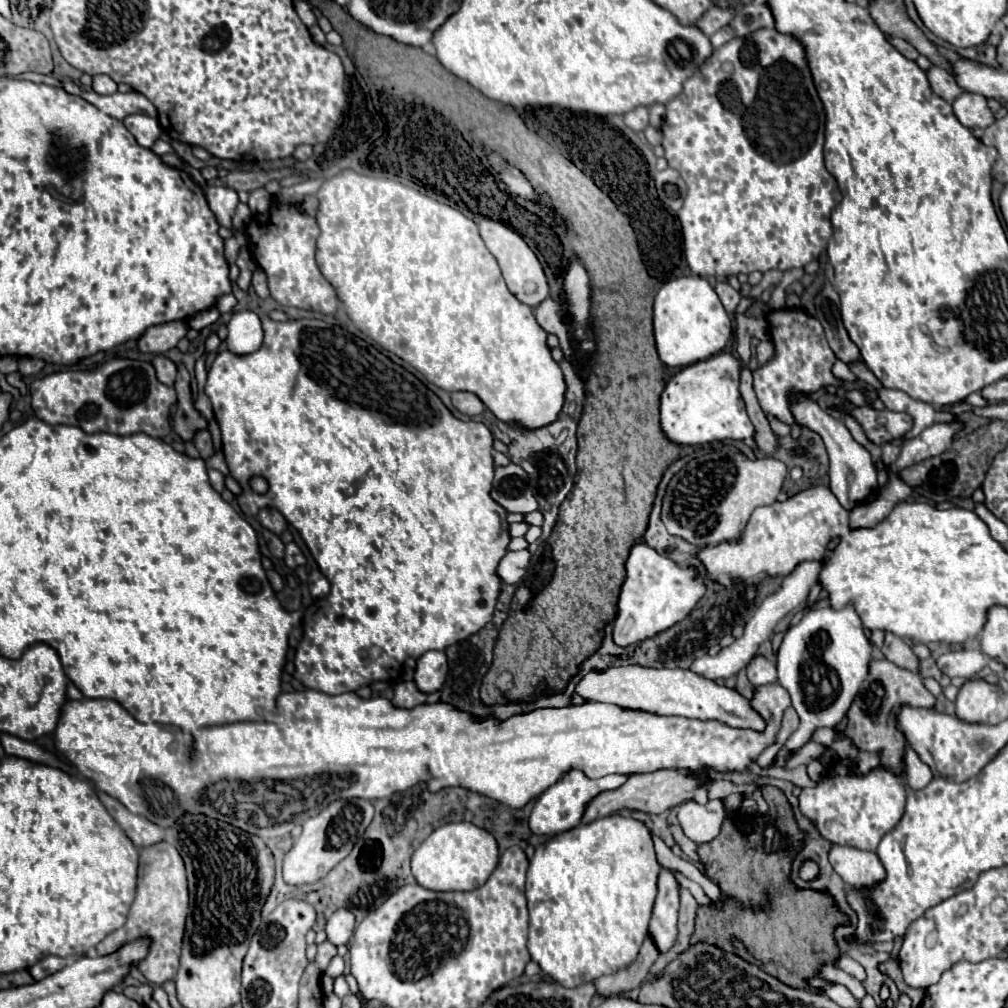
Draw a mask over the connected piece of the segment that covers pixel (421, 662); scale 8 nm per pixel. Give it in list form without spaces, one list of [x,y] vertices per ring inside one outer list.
[[[429,650],[421,658],[417,658],[415,682],[417,688],[425,694],[431,694],[443,686],[443,678],[447,676],[447,654],[443,650]]]

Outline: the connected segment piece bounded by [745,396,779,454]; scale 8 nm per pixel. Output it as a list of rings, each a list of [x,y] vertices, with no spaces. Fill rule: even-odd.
[[[745,398],[745,406],[747,406],[747,414],[755,426],[755,444],[757,444],[757,450],[761,454],[773,454],[775,448],[779,446],[779,436],[771,430],[769,426],[769,420],[767,416],[763,414],[757,398]]]

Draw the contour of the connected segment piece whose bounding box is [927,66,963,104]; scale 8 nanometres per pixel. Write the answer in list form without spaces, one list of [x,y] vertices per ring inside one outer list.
[[[933,66],[931,70],[927,70],[927,78],[929,78],[929,84],[933,88],[933,92],[937,96],[941,96],[943,100],[947,100],[949,104],[959,96],[963,94],[963,90],[959,90],[959,86],[955,86],[955,78],[951,78],[951,72],[939,68],[939,66]]]

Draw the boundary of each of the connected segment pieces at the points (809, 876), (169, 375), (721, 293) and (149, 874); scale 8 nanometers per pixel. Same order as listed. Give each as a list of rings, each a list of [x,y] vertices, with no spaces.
[[[805,860],[799,868],[799,878],[803,878],[805,882],[811,882],[815,878],[819,878],[819,864],[815,860]]]
[[[159,354],[159,356],[153,356],[151,364],[155,366],[155,372],[157,372],[159,382],[163,382],[163,384],[167,384],[167,386],[173,386],[173,382],[175,382],[175,372],[177,372],[175,362],[169,360],[167,356]]]
[[[717,282],[715,292],[717,292],[717,296],[721,298],[721,302],[723,302],[725,310],[727,310],[729,314],[733,314],[733,312],[735,312],[735,308],[737,308],[737,304],[739,304],[741,294],[739,294],[735,288],[731,288],[727,282]]]
[[[157,842],[155,846],[147,846],[147,850],[139,852],[139,882],[137,882],[137,896],[131,904],[127,922],[111,932],[107,938],[103,938],[97,946],[97,954],[111,954],[121,944],[135,940],[139,936],[153,938],[149,956],[139,962],[139,970],[143,976],[153,984],[163,984],[171,980],[177,974],[179,968],[179,952],[181,952],[181,940],[185,932],[185,918],[189,912],[189,890],[187,890],[187,876],[181,854],[171,846],[169,842]]]

